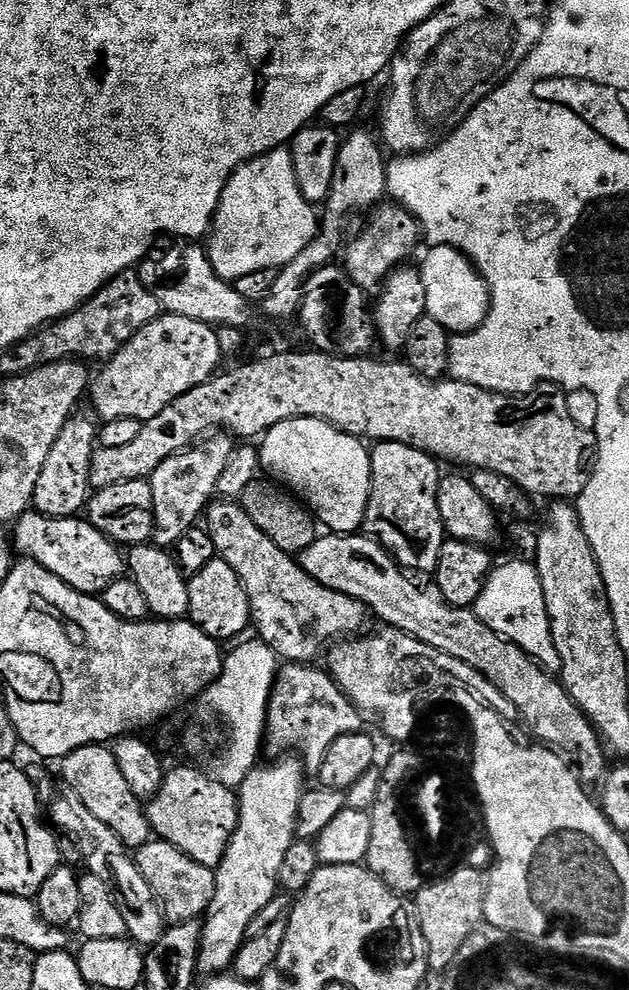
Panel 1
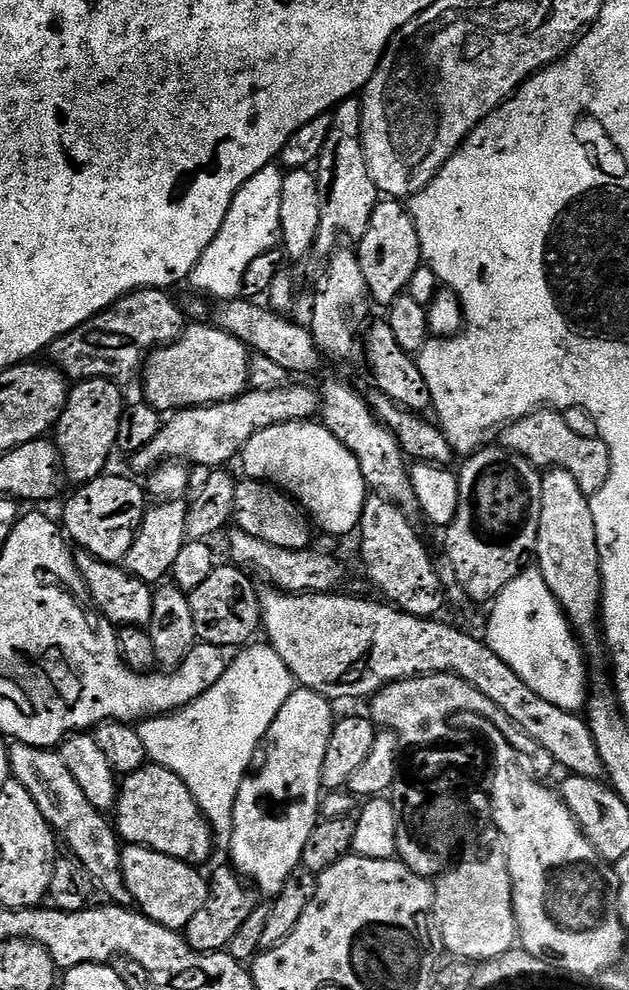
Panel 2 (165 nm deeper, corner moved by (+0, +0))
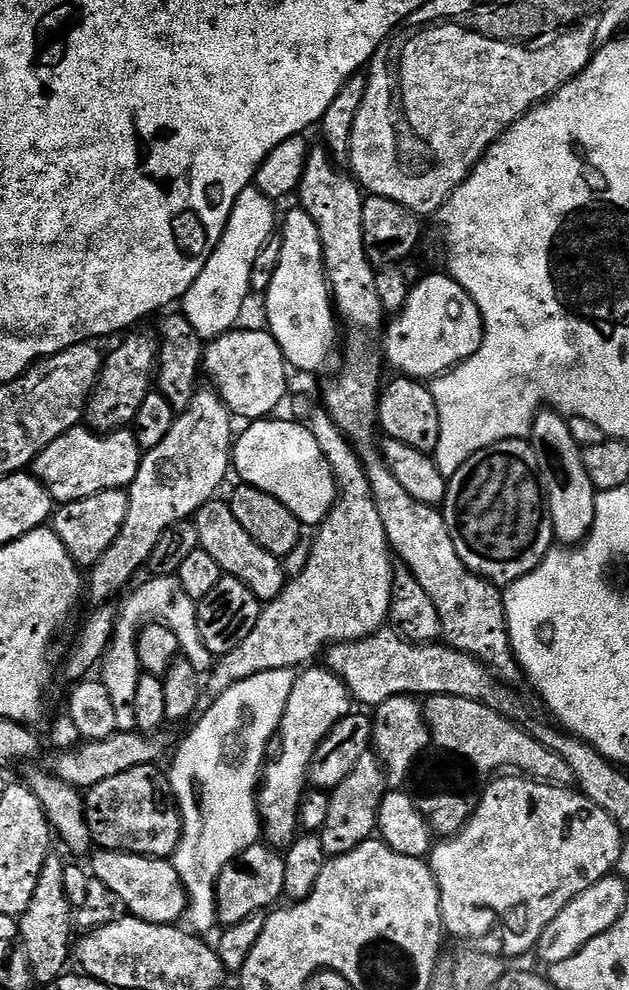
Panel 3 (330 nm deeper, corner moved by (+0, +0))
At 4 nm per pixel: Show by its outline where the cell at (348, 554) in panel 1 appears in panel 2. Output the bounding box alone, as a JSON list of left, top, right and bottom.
[227,530,344,594]

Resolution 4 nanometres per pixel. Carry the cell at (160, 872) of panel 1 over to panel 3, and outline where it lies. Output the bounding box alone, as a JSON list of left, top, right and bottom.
[91,850,188,924]

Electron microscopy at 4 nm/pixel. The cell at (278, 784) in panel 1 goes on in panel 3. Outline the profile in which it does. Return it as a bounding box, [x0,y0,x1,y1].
[262,666,354,850]

